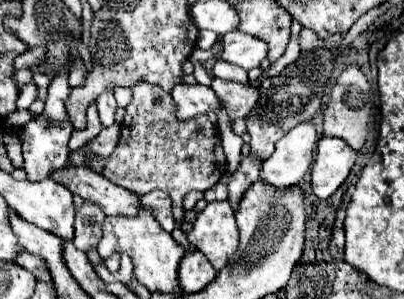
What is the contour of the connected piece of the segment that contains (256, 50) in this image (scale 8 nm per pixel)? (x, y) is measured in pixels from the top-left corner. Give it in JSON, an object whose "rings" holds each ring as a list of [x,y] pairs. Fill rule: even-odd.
{"rings":[[[239,30],[223,34],[223,52],[217,54],[217,60],[241,66],[243,70],[251,70],[259,66],[259,62],[265,58],[267,44],[263,40]]]}

